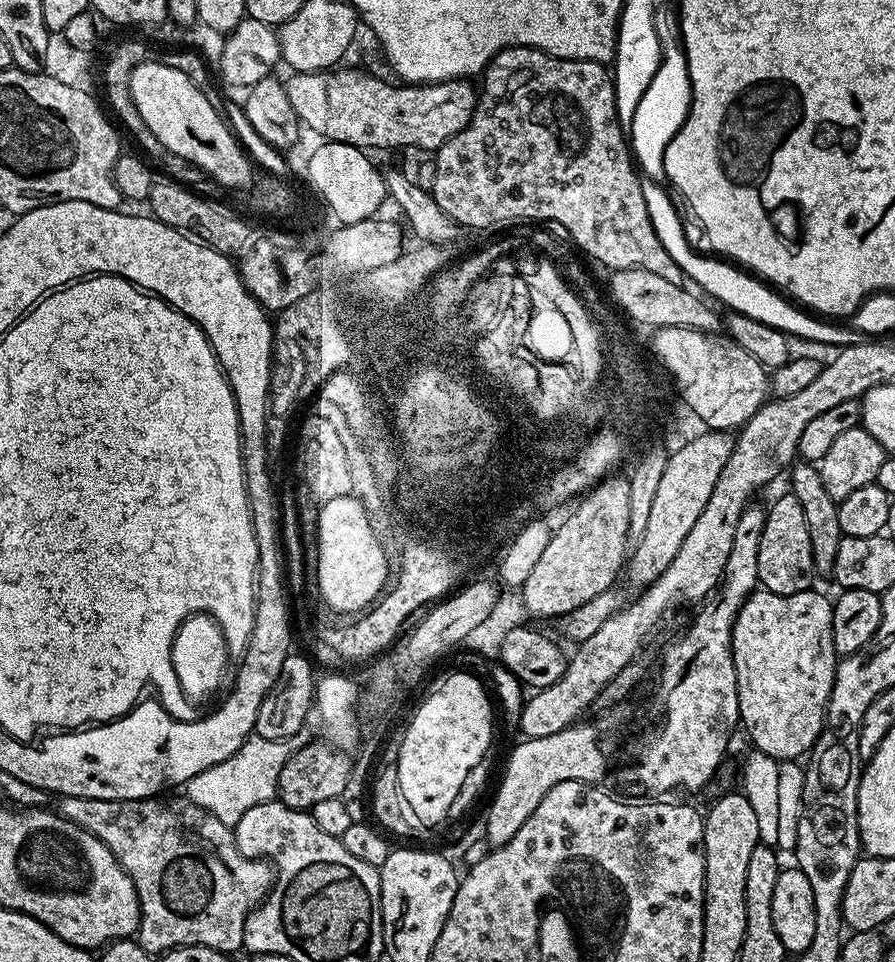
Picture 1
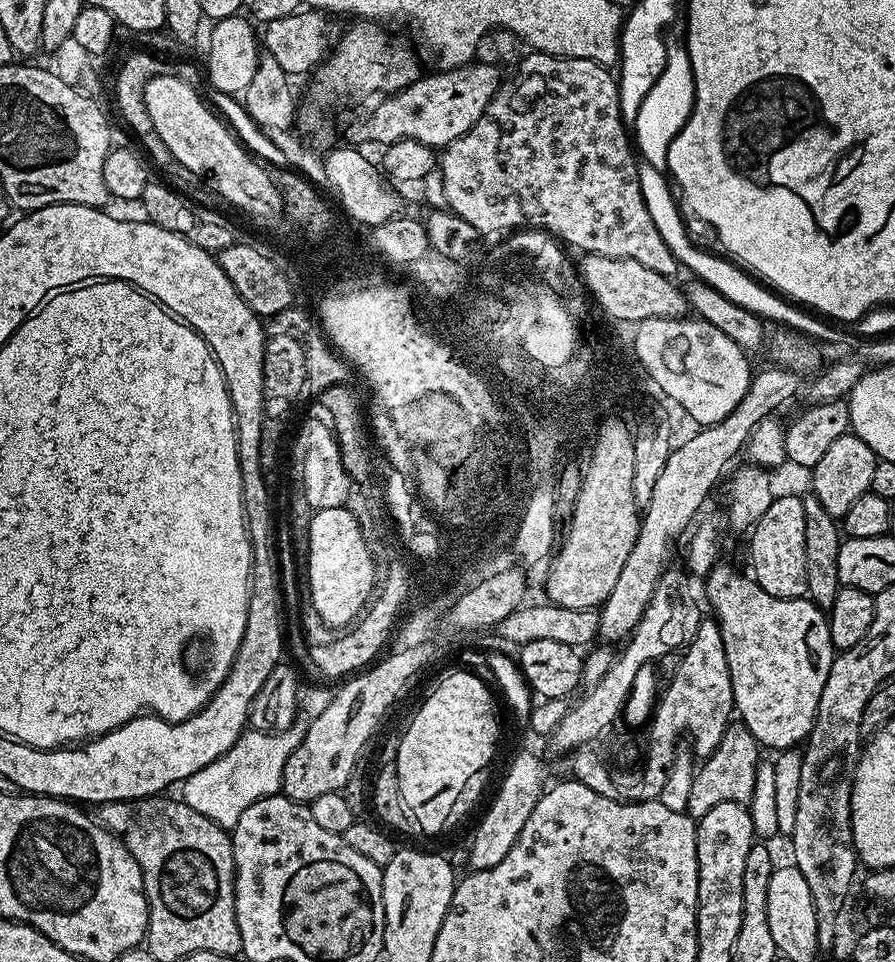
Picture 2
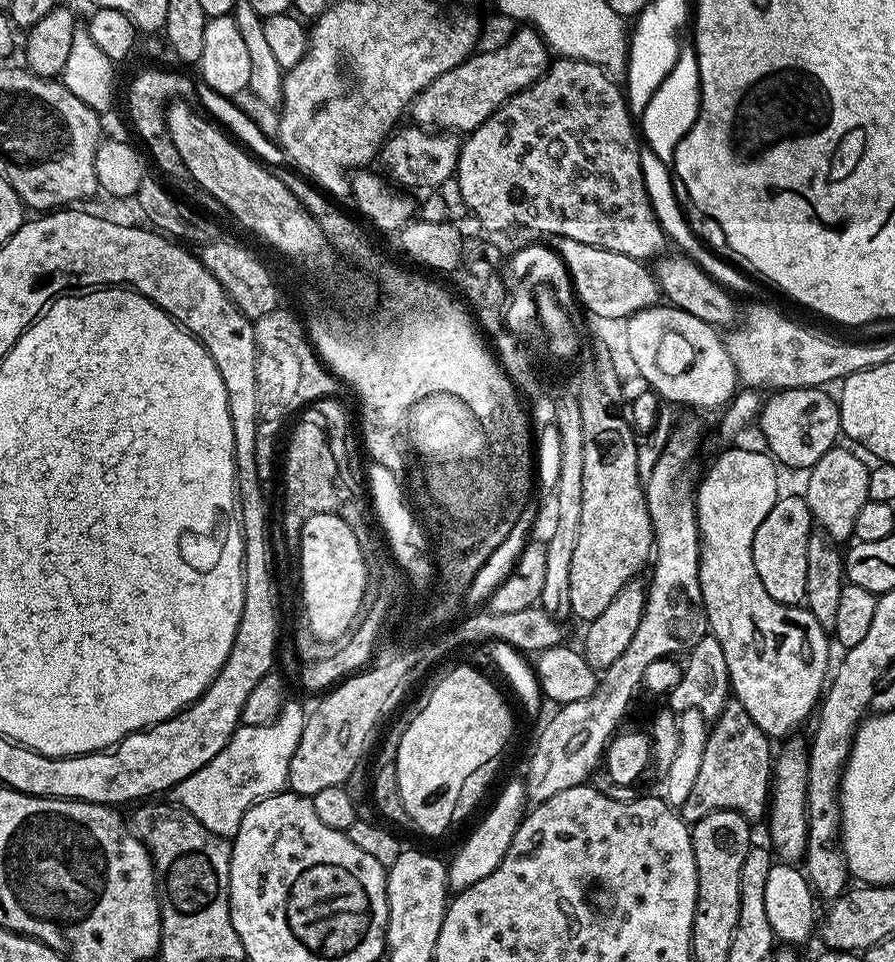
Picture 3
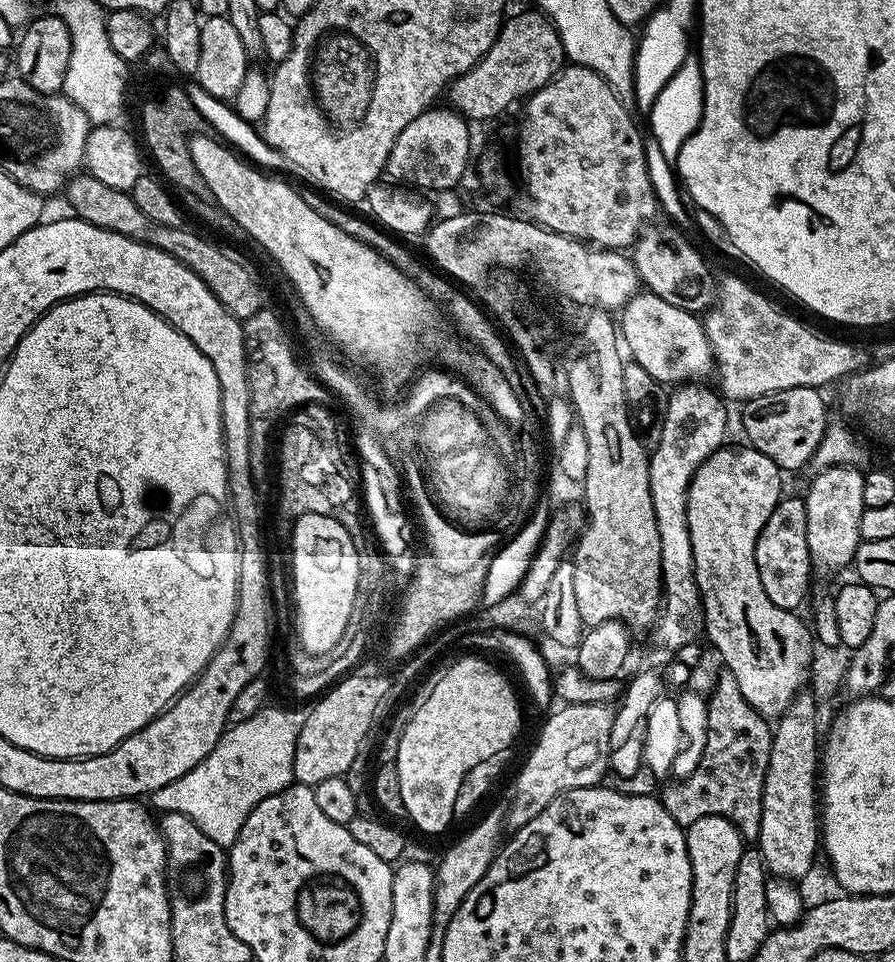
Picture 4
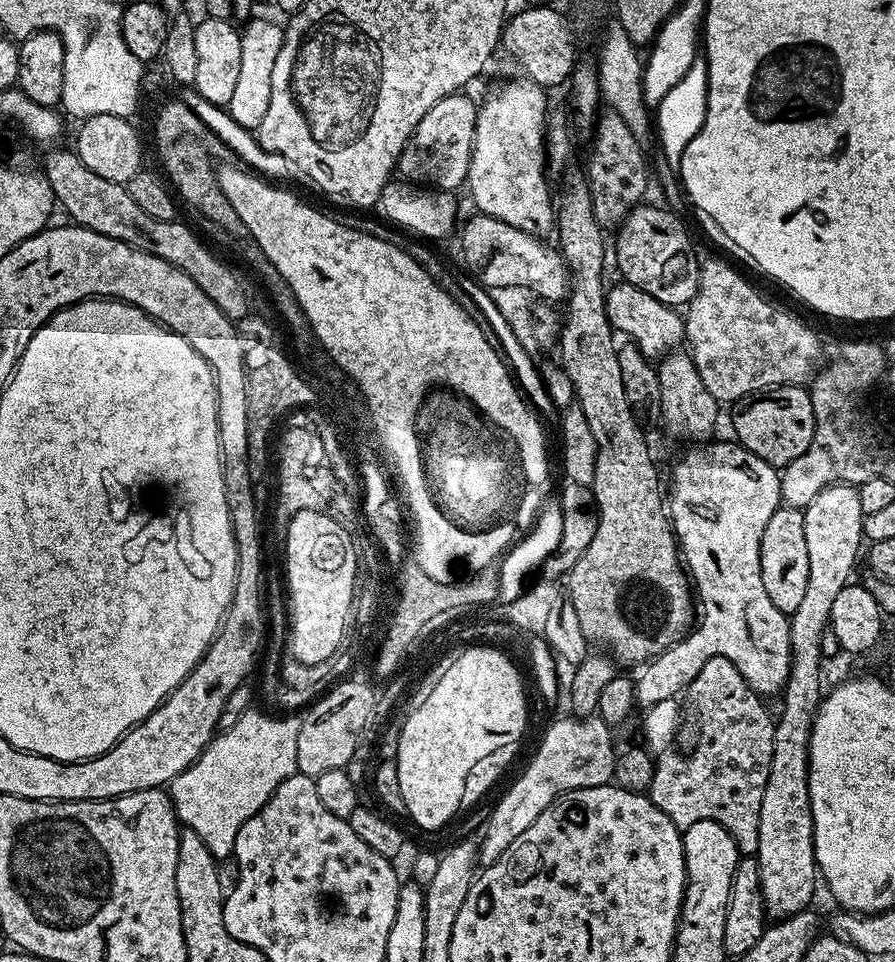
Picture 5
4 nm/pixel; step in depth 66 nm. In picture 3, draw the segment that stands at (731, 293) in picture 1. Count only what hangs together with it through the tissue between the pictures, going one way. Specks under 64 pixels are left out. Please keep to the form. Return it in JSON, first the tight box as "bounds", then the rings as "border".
{"bounds":[639,144,754,294],"border":[[[645,144],[641,145],[639,150],[639,160],[642,166],[643,180],[646,182],[647,196],[651,200],[651,205],[654,206],[655,216],[658,218],[661,226],[663,226],[665,235],[671,241],[673,239],[675,244],[680,247],[677,249],[680,249],[685,255],[691,257],[708,276],[714,277],[721,284],[721,287],[736,294],[739,294],[739,292],[746,294],[752,291],[754,284],[744,273],[740,272],[730,263],[720,260],[696,239],[676,198],[676,192],[674,190],[675,183],[669,167],[654,154],[654,150],[651,150]]]}

